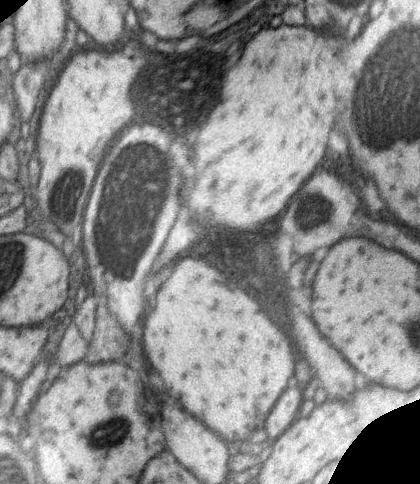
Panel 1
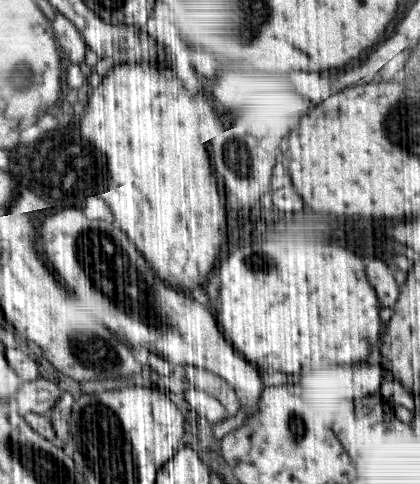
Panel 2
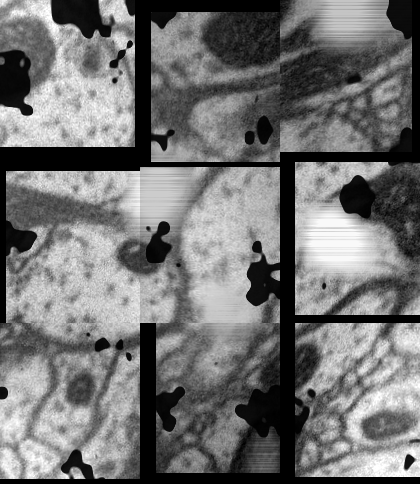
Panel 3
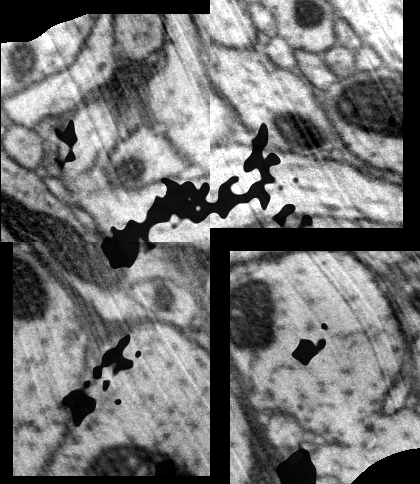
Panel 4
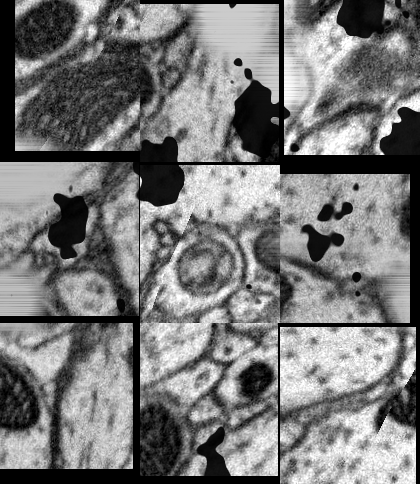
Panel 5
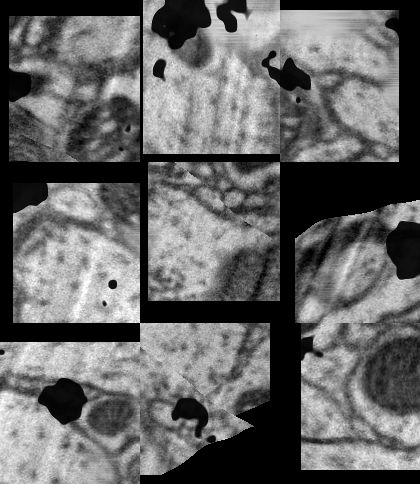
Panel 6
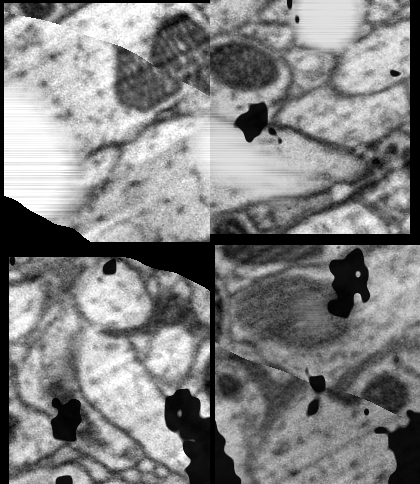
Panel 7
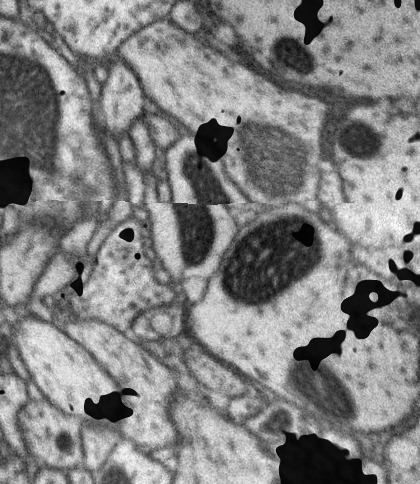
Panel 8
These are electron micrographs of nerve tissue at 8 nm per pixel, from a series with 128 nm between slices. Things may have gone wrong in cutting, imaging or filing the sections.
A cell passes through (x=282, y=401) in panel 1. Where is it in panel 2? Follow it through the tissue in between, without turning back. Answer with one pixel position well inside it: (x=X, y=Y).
(x=385, y=288)

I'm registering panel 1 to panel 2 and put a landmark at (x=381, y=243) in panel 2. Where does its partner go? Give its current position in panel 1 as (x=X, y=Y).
(x=318, y=384)

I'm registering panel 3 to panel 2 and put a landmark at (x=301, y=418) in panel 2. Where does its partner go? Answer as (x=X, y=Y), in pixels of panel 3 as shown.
(x=75, y=384)

